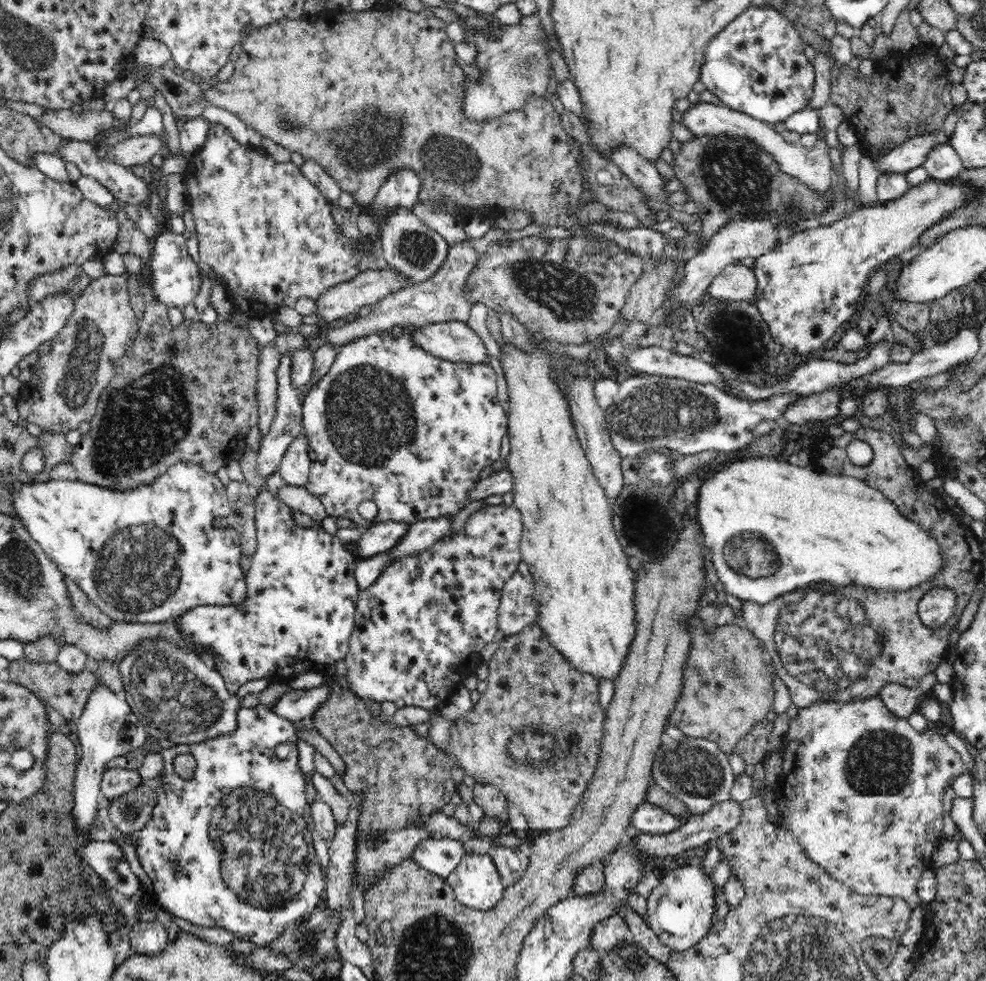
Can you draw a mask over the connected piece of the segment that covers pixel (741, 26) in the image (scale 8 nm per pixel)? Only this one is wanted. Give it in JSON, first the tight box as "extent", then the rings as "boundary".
{"extent":[699,5,815,125],"boundary":[[[750,5],[712,38],[706,48],[699,81],[720,99],[721,104],[732,110],[772,125],[785,122],[791,114],[806,109],[815,93],[815,67],[805,54],[806,44],[798,32],[777,10],[768,10],[768,6]]]}

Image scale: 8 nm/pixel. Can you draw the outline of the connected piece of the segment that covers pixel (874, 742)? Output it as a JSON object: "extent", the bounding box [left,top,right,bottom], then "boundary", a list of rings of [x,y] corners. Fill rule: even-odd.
{"extent":[773,693,966,909],"boundary":[[[879,693],[867,699],[849,703],[814,701],[809,706],[799,709],[797,716],[787,723],[787,733],[783,736],[782,772],[778,774],[777,783],[773,789],[778,811],[780,811],[778,824],[782,828],[788,828],[794,834],[795,840],[805,849],[805,854],[810,859],[830,873],[834,879],[848,885],[858,894],[904,898],[913,909],[922,904],[918,893],[916,893],[916,882],[920,880],[922,873],[931,867],[932,854],[938,844],[942,842],[945,811],[943,796],[950,782],[966,771],[958,752],[946,743],[945,736],[940,734],[934,726],[922,732],[916,732],[908,719],[900,718],[885,705],[883,699],[879,697]]]}

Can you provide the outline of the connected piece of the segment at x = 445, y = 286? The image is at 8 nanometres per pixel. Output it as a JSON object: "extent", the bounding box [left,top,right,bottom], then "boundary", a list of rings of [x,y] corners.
{"extent":[328,239,479,347],"boundary":[[[468,239],[450,246],[446,260],[428,280],[405,286],[402,290],[380,299],[373,306],[372,312],[366,317],[359,316],[358,319],[350,323],[342,322],[328,326],[328,343],[342,347],[358,337],[379,334],[391,330],[394,326],[418,329],[438,322],[457,321],[467,323],[471,305],[464,297],[463,288],[468,275],[479,262],[478,254],[470,246]]]}

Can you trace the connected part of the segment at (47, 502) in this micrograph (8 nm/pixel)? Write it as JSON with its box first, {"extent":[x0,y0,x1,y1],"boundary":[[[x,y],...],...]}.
{"extent":[14,462,247,623],"boundary":[[[178,462],[170,465],[157,479],[129,489],[115,490],[112,487],[96,486],[95,483],[80,481],[52,480],[36,484],[20,484],[14,490],[14,507],[20,522],[30,531],[31,537],[43,547],[48,558],[59,567],[65,577],[70,578],[80,587],[102,613],[112,620],[125,620],[128,623],[161,623],[168,618],[175,618],[187,613],[195,606],[237,603],[245,594],[247,574],[240,567],[241,540],[238,531],[232,527],[220,526],[216,520],[226,518],[230,514],[230,503],[227,497],[227,487],[218,479],[215,473],[206,472],[195,462]]]}

